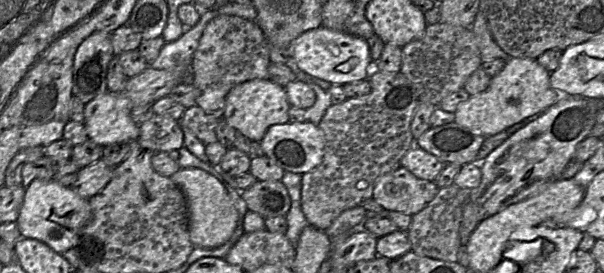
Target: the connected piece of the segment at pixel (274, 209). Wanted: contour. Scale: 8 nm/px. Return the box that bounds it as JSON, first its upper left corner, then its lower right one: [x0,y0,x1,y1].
[241,180,291,218]

